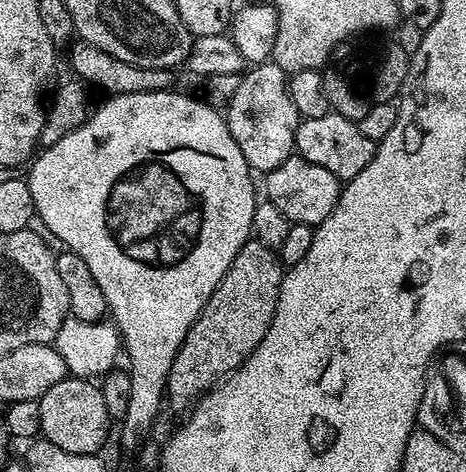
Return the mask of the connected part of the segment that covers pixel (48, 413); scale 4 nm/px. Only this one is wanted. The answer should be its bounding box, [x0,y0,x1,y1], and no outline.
[37,375,112,456]

